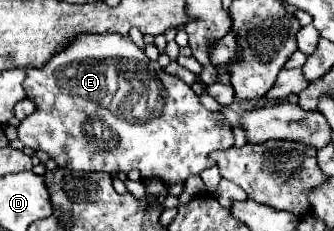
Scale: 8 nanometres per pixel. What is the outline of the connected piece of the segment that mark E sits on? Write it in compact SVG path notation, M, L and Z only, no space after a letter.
M115 33L77 37L69 47L55 53L43 67L29 67L25 73L23 89L35 103L35 111L19 123L19 141L33 151L49 153L57 167L87 173L127 173L139 169L143 179L159 177L167 185L173 185L215 165L209 155L213 151L229 149L235 143L229 121L221 113L207 111L189 85L165 73L157 61L147 59L129 37L119 37Z

